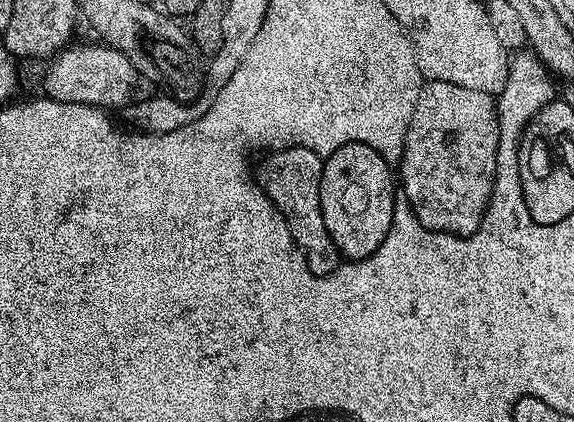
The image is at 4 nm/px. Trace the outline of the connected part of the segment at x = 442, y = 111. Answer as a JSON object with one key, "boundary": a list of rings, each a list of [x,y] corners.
{"boundary":[[[435,79],[419,86],[396,175],[400,180],[401,194],[414,206],[416,217],[424,226],[433,231],[461,236],[478,230],[482,223],[482,212],[490,201],[490,186],[494,183],[494,166],[498,160],[498,140],[495,96],[476,93],[476,89],[464,89],[464,85],[452,85],[448,81]]]}

